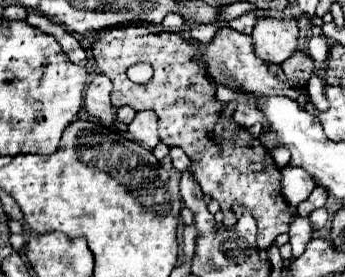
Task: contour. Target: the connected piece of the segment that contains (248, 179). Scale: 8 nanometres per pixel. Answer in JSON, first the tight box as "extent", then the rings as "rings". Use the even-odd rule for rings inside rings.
{"extent":[93,25,293,249],"rings":[[[121,25],[115,29],[107,29],[99,33],[93,43],[93,57],[97,67],[103,75],[107,75],[113,83],[111,99],[115,107],[129,105],[135,111],[153,109],[159,117],[159,137],[165,145],[181,147],[191,159],[191,171],[195,181],[199,183],[201,191],[211,195],[221,211],[231,217],[225,223],[235,223],[233,205],[245,207],[257,221],[257,247],[269,249],[277,235],[289,231],[289,221],[293,209],[287,205],[281,193],[281,173],[265,147],[261,147],[259,139],[251,137],[245,129],[227,129],[223,127],[223,141],[215,143],[217,139],[207,139],[201,133],[207,123],[221,123],[229,125],[225,119],[219,117],[223,105],[219,105],[215,97],[215,83],[207,77],[205,65],[199,63],[199,47],[185,41],[179,35],[171,33],[149,33],[141,25]],[[137,61],[145,61],[153,67],[153,79],[145,85],[133,85],[125,75],[127,67]]]}

